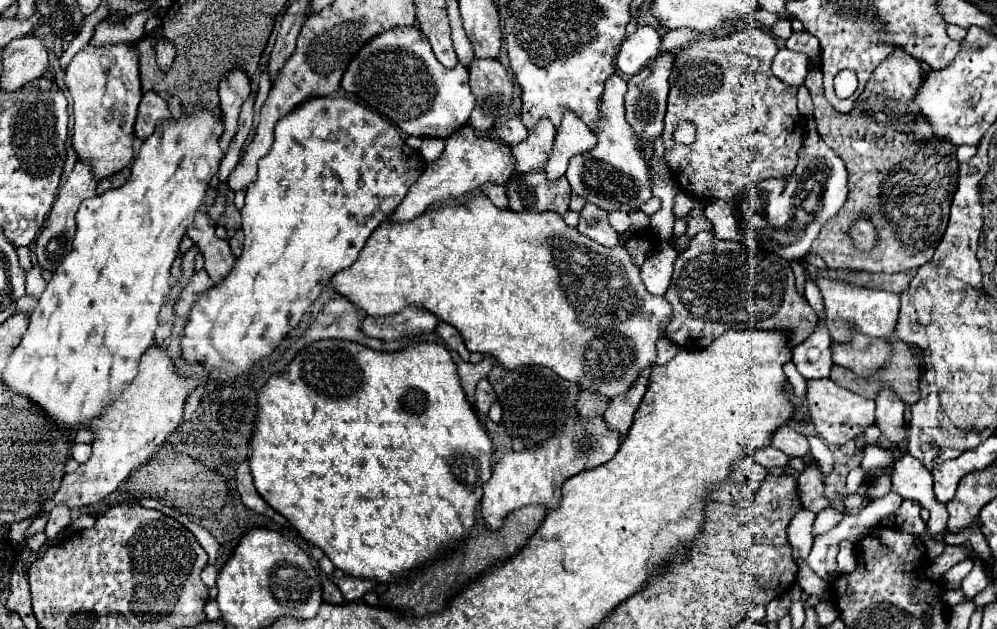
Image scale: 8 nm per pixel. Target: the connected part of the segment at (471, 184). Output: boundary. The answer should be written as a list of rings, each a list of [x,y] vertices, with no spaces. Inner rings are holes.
[[[464,126],[460,132],[452,134],[452,138],[446,138],[446,148],[442,156],[426,166],[424,174],[410,188],[408,196],[394,210],[392,218],[396,222],[408,222],[418,214],[422,214],[430,204],[464,196],[466,192],[480,188],[484,182],[504,184],[514,174],[514,168],[516,168],[516,160],[512,156],[510,146],[504,146],[504,142],[500,140],[480,138],[474,134],[470,126]]]

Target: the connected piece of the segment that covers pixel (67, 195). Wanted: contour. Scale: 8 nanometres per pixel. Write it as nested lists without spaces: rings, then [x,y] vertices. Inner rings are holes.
[[[76,162],[72,174],[68,176],[66,184],[60,186],[58,190],[58,198],[52,206],[52,212],[50,216],[46,218],[44,222],[44,228],[40,230],[38,238],[36,238],[36,244],[34,244],[34,250],[36,250],[36,256],[38,256],[38,264],[42,270],[48,270],[48,272],[54,272],[56,266],[64,260],[64,256],[72,250],[72,240],[74,240],[74,234],[76,234],[76,210],[80,208],[82,200],[84,198],[92,198],[96,196],[96,176],[92,174],[92,164],[88,162]]]

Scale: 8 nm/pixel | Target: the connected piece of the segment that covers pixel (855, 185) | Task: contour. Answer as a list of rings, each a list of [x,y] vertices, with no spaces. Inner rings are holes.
[[[894,46],[888,58],[872,72],[866,84],[866,98],[860,98],[860,106],[856,106],[852,114],[840,114],[832,110],[832,104],[824,98],[820,54],[810,62],[812,66],[804,84],[814,102],[816,128],[848,168],[846,204],[822,226],[818,240],[812,244],[812,254],[820,256],[832,270],[898,274],[920,268],[932,258],[942,240],[958,184],[956,148],[932,142],[932,128],[912,102],[920,86],[920,64]],[[862,216],[870,218],[878,232],[872,250],[854,248],[850,236],[850,224]]]

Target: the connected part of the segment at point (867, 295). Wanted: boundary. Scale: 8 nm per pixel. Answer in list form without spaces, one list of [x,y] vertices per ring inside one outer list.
[[[818,278],[818,288],[824,298],[826,326],[830,330],[832,340],[840,342],[844,328],[854,328],[856,332],[878,338],[888,338],[894,332],[894,326],[898,322],[898,308],[900,308],[900,298],[896,294],[872,290],[872,288],[856,288],[832,278]]]

